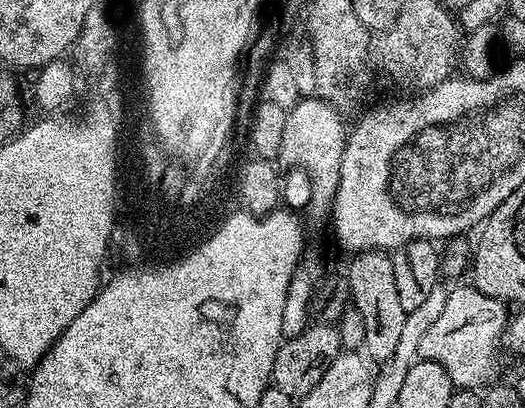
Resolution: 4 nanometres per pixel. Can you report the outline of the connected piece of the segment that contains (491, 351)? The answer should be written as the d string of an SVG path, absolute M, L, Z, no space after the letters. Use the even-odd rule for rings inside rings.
M471 284L457 290L449 289L438 320L427 329L418 346L419 357L426 362L442 364L453 387L473 392L487 387L496 374L496 349L501 348L504 331L508 329L508 310L505 303L478 292Z

